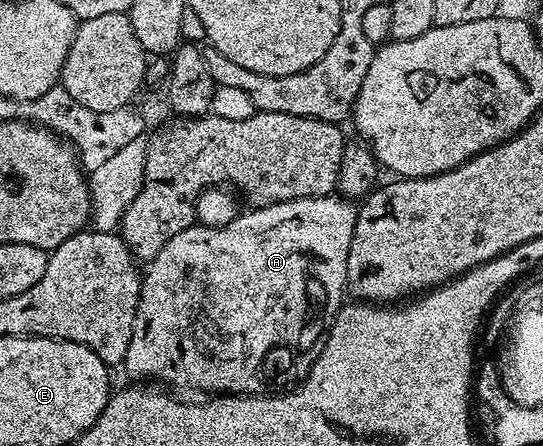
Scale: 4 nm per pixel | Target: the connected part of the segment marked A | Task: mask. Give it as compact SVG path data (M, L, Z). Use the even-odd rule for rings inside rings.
M331 194L329 196L309 196L308 198L296 198L288 202L280 202L279 204L269 204L267 208L251 207L250 212L243 211L235 220L228 222L219 228L212 226L204 226L203 224L194 223L188 230L180 230L180 234L176 234L176 238L172 238L172 242L168 242L168 246L164 246L164 250L160 250L160 254L156 254L156 258L149 261L145 265L144 275L142 276L142 289L138 295L138 305L136 306L136 318L132 326L132 342L128 342L128 354L124 361L124 369L131 376L134 382L157 382L159 385L171 384L174 388L187 388L190 392L206 392L202 394L225 394L227 396L264 396L267 394L277 394L285 392L299 384L309 376L314 363L318 361L318 356L322 352L322 348L326 345L326 333L330 331L330 326L334 319L338 316L338 310L344 303L344 293L346 287L346 263L348 262L348 250L352 246L352 238L354 237L354 227L358 221L359 205L353 200L346 199L345 196Z

